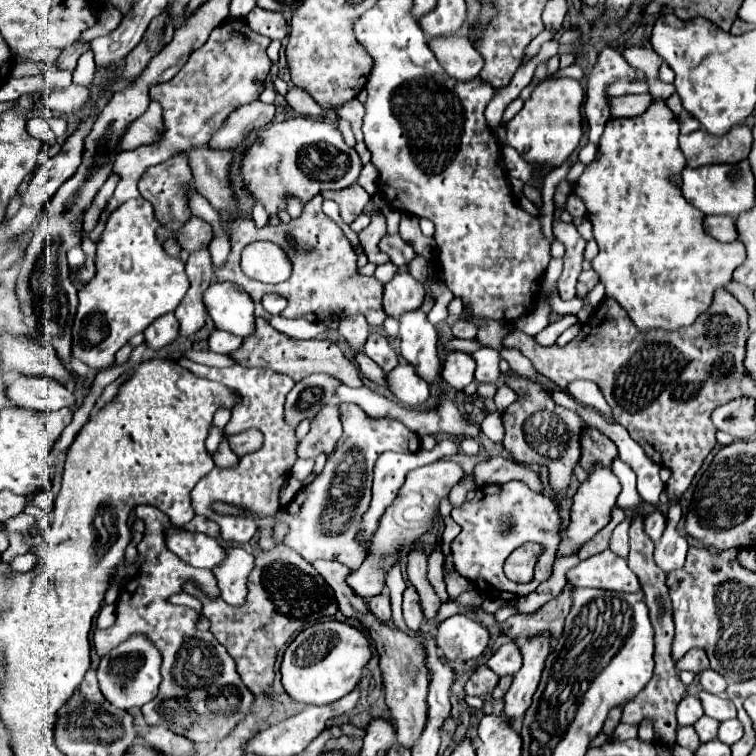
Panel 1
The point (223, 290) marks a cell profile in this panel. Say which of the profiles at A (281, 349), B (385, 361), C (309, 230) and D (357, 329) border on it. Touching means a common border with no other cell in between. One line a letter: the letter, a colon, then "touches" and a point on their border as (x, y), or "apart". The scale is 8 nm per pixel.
A: touches (253, 330)
B: apart
C: touches (243, 289)
D: apart

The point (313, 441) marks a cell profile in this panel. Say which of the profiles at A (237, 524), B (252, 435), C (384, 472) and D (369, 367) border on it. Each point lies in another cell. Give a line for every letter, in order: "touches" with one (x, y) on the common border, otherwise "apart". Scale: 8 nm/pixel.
A: touches (295, 450)
B: apart
C: apart
D: apart

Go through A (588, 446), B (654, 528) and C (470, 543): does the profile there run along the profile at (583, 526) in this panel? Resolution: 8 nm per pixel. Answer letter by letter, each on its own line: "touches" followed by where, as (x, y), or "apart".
A: touches (599, 465)
B: apart
C: touches (559, 544)

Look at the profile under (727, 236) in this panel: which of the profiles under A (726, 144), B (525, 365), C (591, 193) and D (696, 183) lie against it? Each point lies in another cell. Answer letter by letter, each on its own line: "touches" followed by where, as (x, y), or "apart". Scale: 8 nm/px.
A: apart
B: apart
C: touches (712, 236)
D: touches (720, 214)

